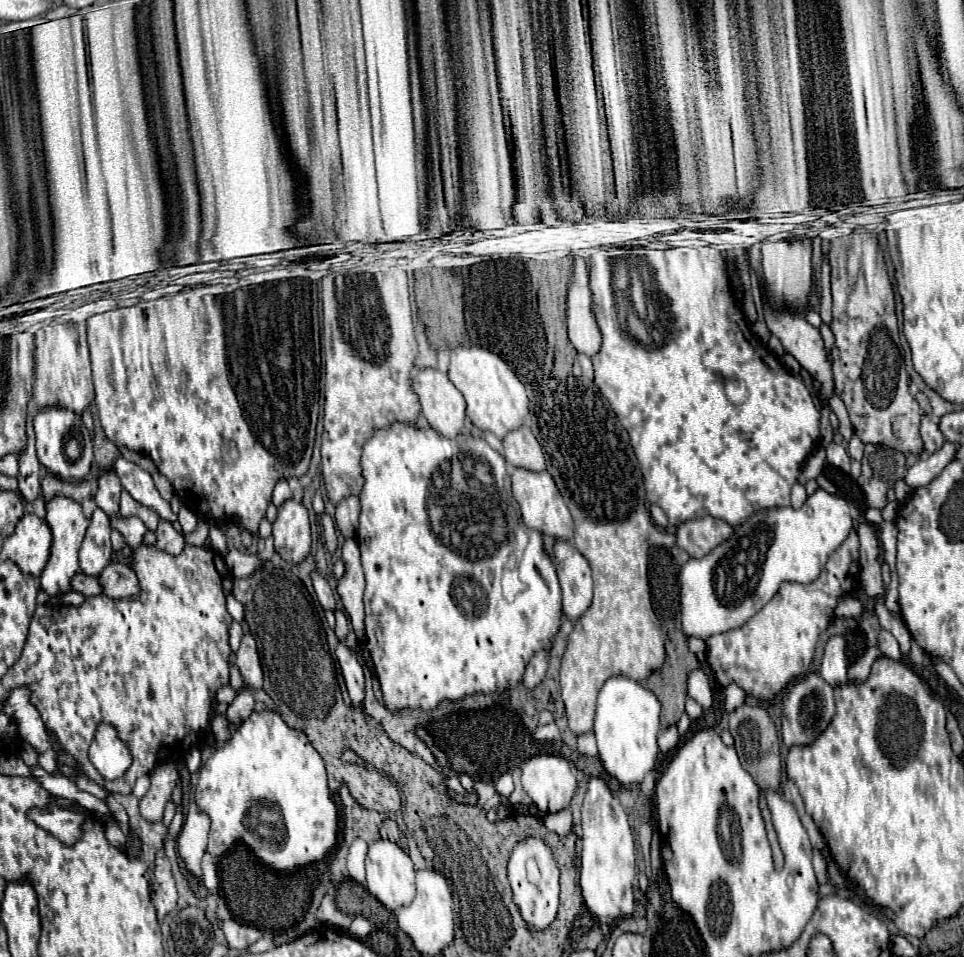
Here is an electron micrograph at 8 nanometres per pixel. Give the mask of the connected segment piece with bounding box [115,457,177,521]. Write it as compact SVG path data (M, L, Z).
M119 457L115 461L115 473L121 479L121 485L131 493L131 497L151 509L155 509L163 519L175 521L177 517L171 513L169 503L159 495L159 491L153 485L153 479L147 471L137 467L135 463Z

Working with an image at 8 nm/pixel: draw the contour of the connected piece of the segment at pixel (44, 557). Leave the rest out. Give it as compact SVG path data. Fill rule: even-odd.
M27 513L15 527L15 531L5 539L3 559L13 559L23 573L39 577L51 553L51 527L45 519L35 513Z

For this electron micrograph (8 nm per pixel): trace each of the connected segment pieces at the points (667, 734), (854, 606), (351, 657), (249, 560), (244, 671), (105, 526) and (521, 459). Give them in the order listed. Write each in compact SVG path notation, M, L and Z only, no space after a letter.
M671 725L669 729L665 729L665 731L659 735L659 749L661 749L663 753L671 751L677 743L679 743L679 731L677 731L675 725Z
M851 596L841 598L835 609L837 617L858 618L863 613L863 605L859 599Z
M343 643L337 645L337 659L341 663L341 671L349 689L349 697L353 701L353 707L359 707L365 701L365 677L363 669L355 657L355 653L345 647Z
M243 549L229 551L225 557L225 563L233 573L233 577L251 577L251 573L255 573L255 569L263 565L263 561L255 553L247 553Z
M245 633L241 639L241 647L235 653L235 665L241 671L241 677L247 685L247 689L257 691L263 685L263 671L261 671L261 661L257 655L257 645L251 633Z
M95 509L79 551L81 571L85 575L99 575L109 565L111 561L109 535L111 535L109 517L101 509Z
M519 427L511 431L503 439L503 447L505 447L503 455L507 463L529 469L529 471L545 471L543 449L529 427Z

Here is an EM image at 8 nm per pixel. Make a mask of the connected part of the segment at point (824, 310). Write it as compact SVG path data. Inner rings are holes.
M827 255L823 257L823 273L821 273L821 319L823 323L831 323L831 287L829 287L829 273L831 273L831 265Z

